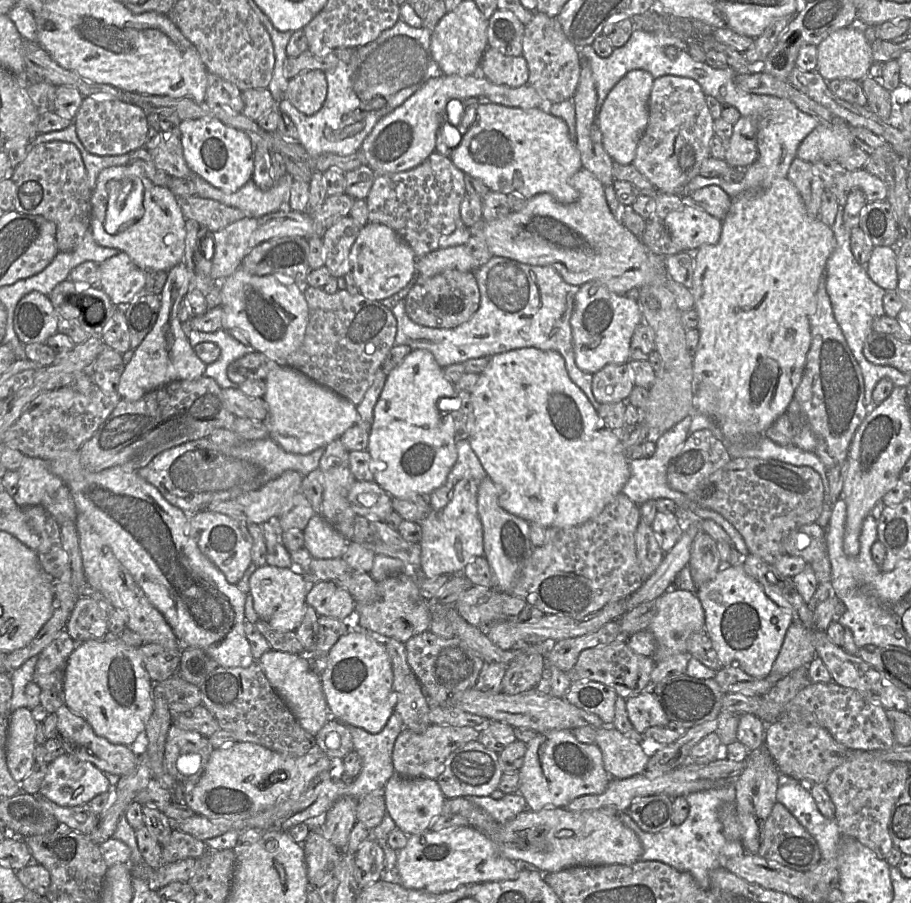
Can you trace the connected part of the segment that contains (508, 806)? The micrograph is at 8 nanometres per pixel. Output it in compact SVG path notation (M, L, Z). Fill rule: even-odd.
M520 793L506 794L500 800L495 800L490 796L467 798L490 814L499 824L505 824L529 809L525 798Z

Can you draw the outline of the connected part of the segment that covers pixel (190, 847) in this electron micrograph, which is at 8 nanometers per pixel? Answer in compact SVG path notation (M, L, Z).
M173 830L167 844L162 846L162 865L187 858L197 859L207 850L205 842L185 832Z

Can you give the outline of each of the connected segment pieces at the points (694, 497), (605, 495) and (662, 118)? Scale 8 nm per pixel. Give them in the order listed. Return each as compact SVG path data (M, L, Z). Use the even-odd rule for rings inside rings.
M731 459L715 473L706 477L687 494L698 508L709 509L722 515L742 535L750 554L773 564L784 553L784 540L799 527L815 523L823 508L824 487L820 475L807 466L795 466L775 459Z
M524 347L498 353L490 357L486 368L479 374L473 390L470 392L473 405L472 416L467 421L468 441L478 457L487 476L499 490L498 504L506 512L527 522L535 522L543 527L570 528L580 525L597 516L619 493L630 478L630 460L628 451L621 441L620 431L613 431L592 406L585 393L570 379L565 360L557 351L544 351L535 347Z
M664 75L654 80L648 103L649 122L632 164L659 193L686 194L687 184L699 175L702 162L711 157L714 119L705 97L701 86L691 78Z

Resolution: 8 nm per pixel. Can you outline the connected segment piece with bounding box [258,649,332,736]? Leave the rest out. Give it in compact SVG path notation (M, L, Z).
M270 649L258 660L268 682L283 700L300 726L315 736L332 719L323 690L320 673L313 663L302 655Z

